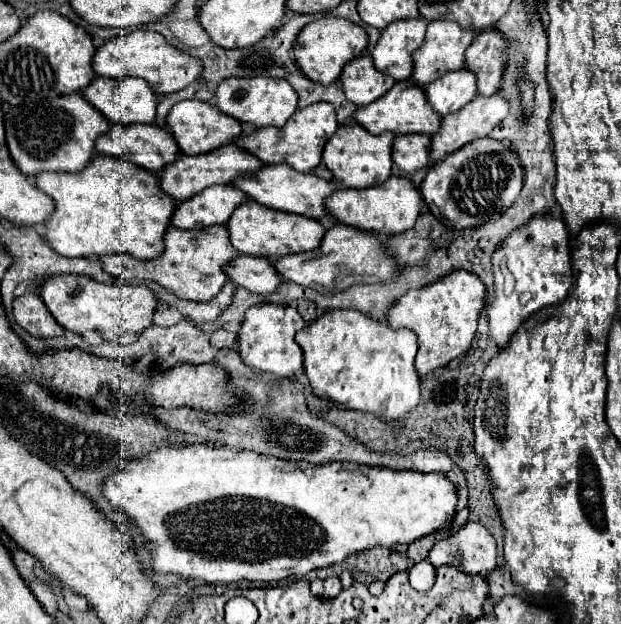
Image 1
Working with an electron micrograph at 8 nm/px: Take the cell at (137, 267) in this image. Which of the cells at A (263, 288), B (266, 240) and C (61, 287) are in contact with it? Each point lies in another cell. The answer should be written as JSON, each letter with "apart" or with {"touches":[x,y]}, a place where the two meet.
{"A":{"touches":[227,264]},"B":{"touches":[230,240]},"C":{"touches":[133,283]}}

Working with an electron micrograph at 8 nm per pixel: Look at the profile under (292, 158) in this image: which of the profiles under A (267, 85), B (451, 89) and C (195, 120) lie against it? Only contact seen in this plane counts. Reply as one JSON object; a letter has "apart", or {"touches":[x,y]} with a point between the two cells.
{"A":{"touches":[276,127]},"B":"apart","C":{"touches":[237,134]}}

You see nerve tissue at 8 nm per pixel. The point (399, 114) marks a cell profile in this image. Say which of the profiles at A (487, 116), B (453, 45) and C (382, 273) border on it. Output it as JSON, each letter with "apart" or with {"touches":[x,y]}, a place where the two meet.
{"A":{"touches":[437,128]},"B":{"touches":[416,83]},"C":"apart"}

